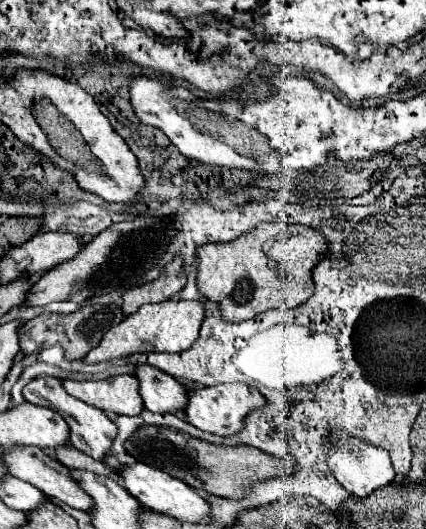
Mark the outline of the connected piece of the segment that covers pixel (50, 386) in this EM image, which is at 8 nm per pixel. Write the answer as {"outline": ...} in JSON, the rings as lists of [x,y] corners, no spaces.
{"outline":[[[43,375],[43,377],[37,377],[33,381],[29,381],[25,387],[23,387],[23,397],[25,401],[33,403],[33,405],[41,405],[41,407],[49,407],[57,413],[61,413],[61,417],[65,417],[67,425],[69,425],[69,441],[75,449],[87,453],[89,457],[101,461],[105,457],[105,453],[111,449],[111,443],[117,435],[117,427],[115,423],[101,411],[101,409],[95,409],[93,405],[87,405],[75,397],[71,397],[63,387],[61,387],[61,381],[55,379],[55,377],[49,377],[49,375]]]}

